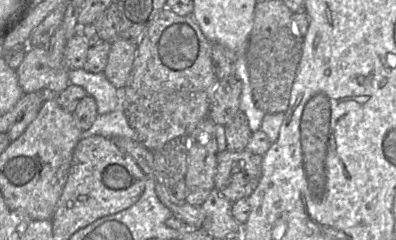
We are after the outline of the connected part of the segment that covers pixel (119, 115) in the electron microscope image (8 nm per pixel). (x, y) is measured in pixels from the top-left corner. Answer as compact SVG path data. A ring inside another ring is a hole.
M120 107L107 114L98 114L90 129L82 132L82 137L101 135L107 138L136 139L136 132Z

